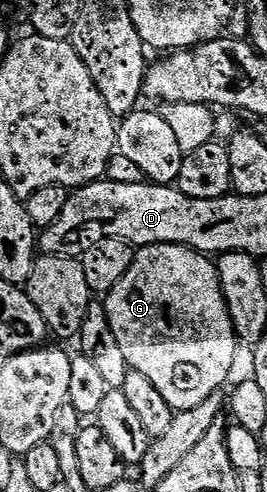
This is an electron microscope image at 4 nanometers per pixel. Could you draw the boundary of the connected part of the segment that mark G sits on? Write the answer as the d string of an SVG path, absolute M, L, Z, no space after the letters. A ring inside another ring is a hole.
M144 245L136 252L129 271L106 294L105 304L121 355L125 355L132 370L149 379L172 410L197 407L209 395L222 390L227 376L232 376L237 338L219 286L219 270L208 254L188 249L186 245Z

